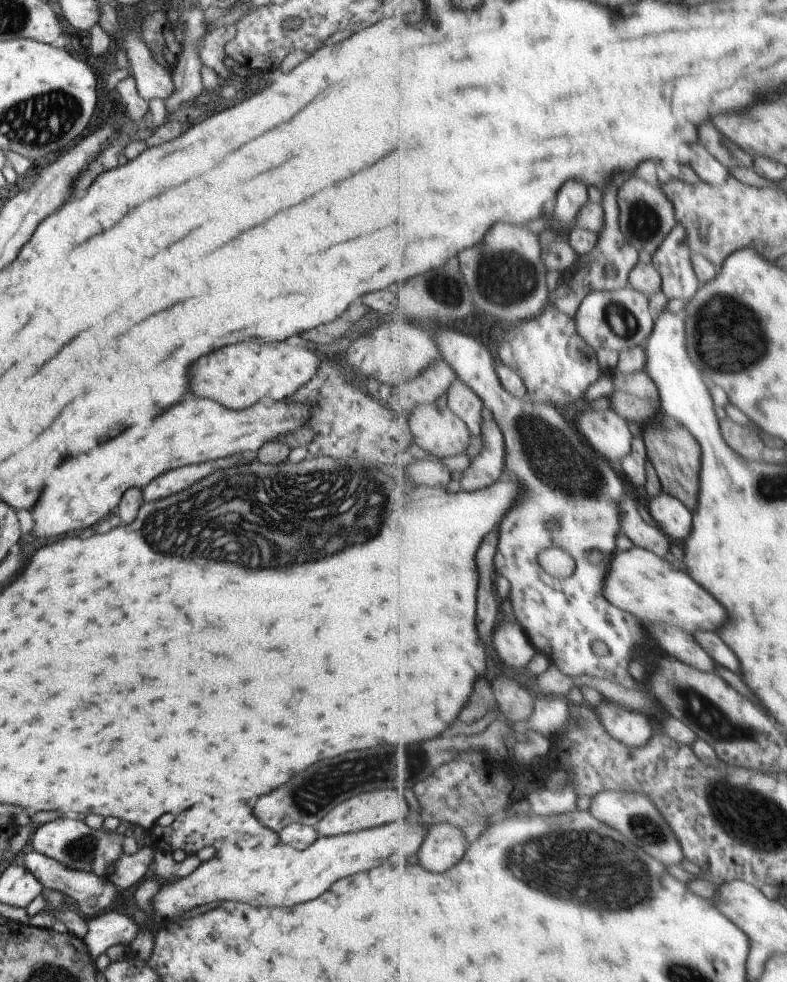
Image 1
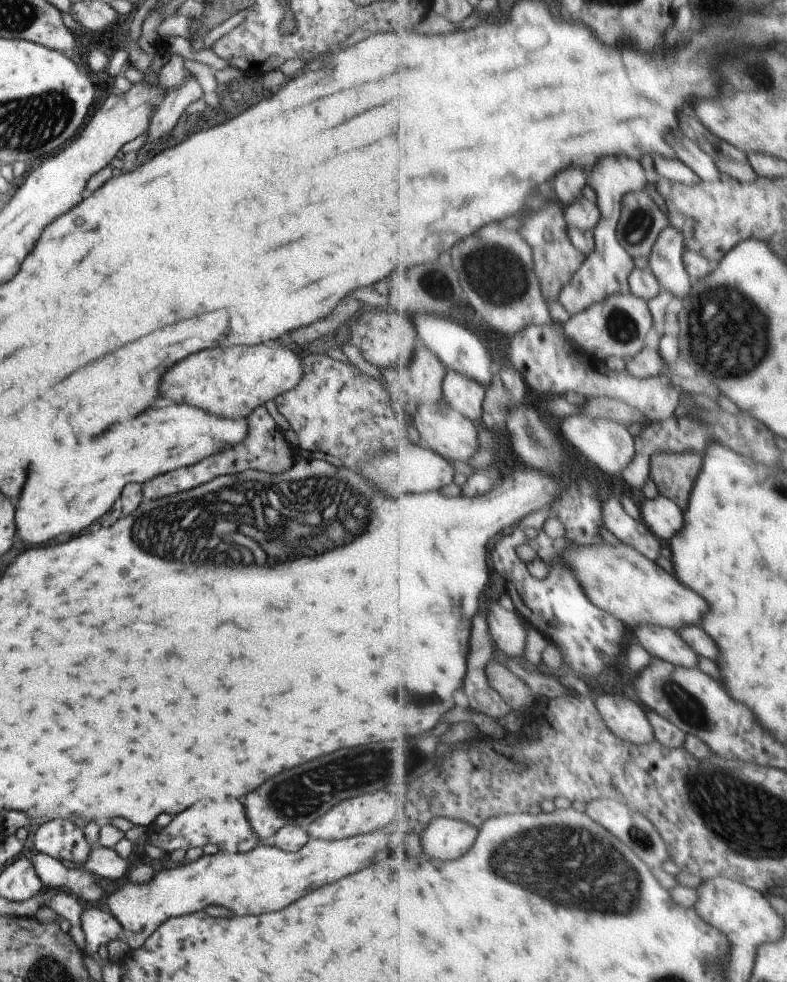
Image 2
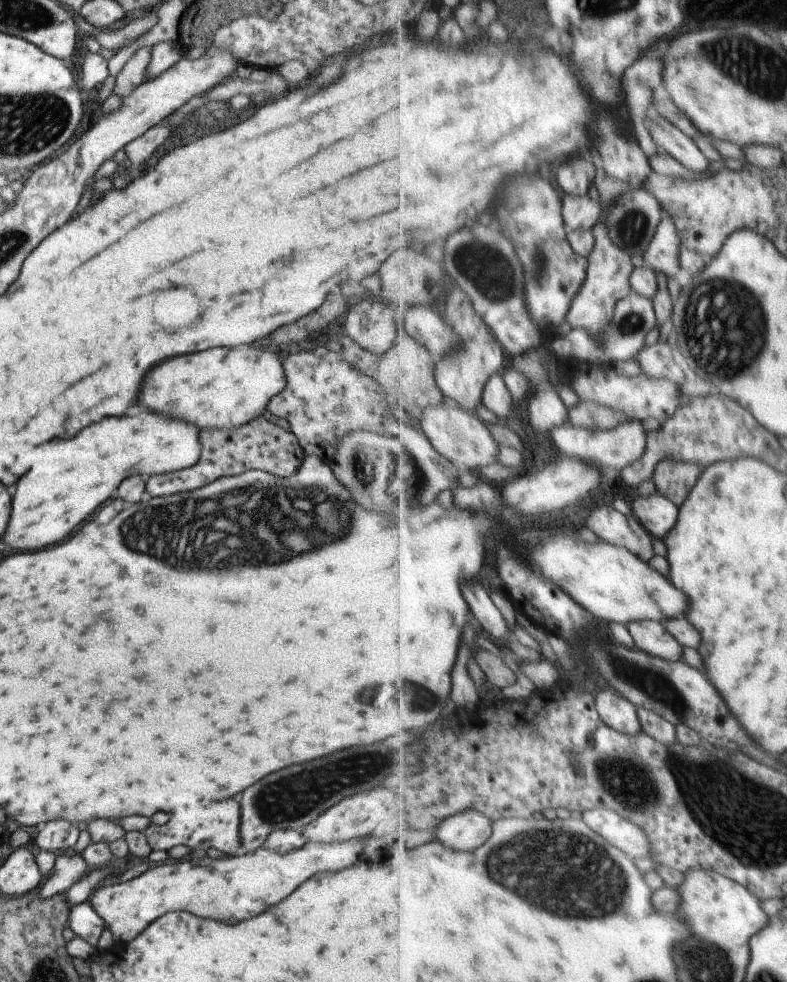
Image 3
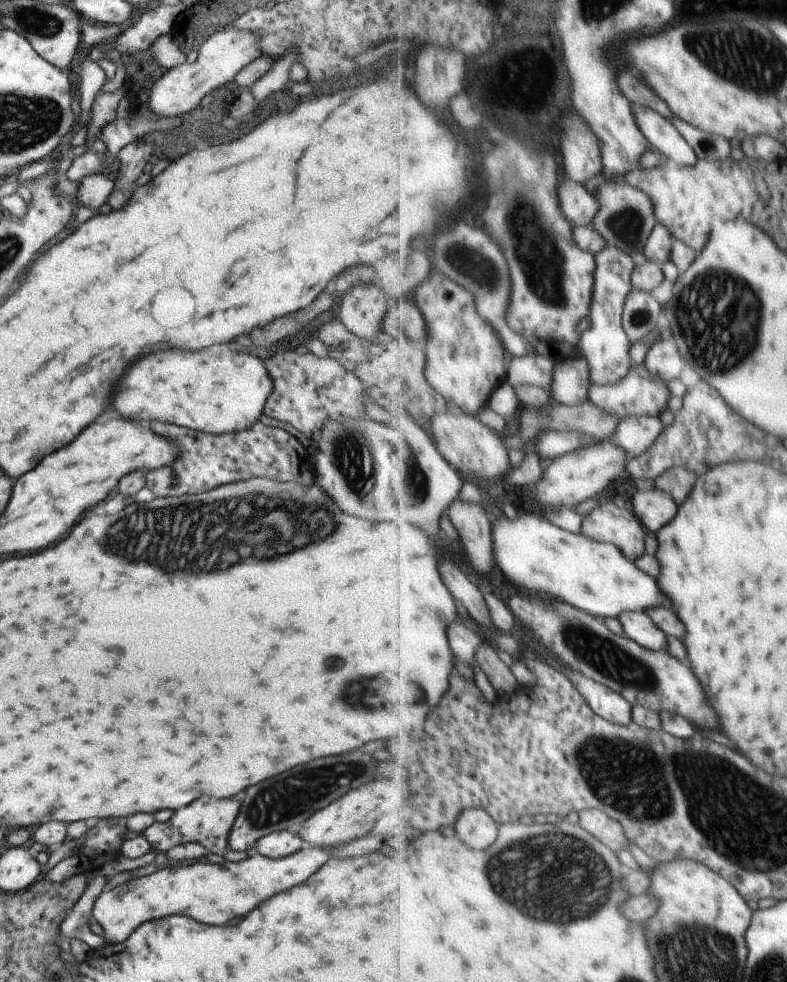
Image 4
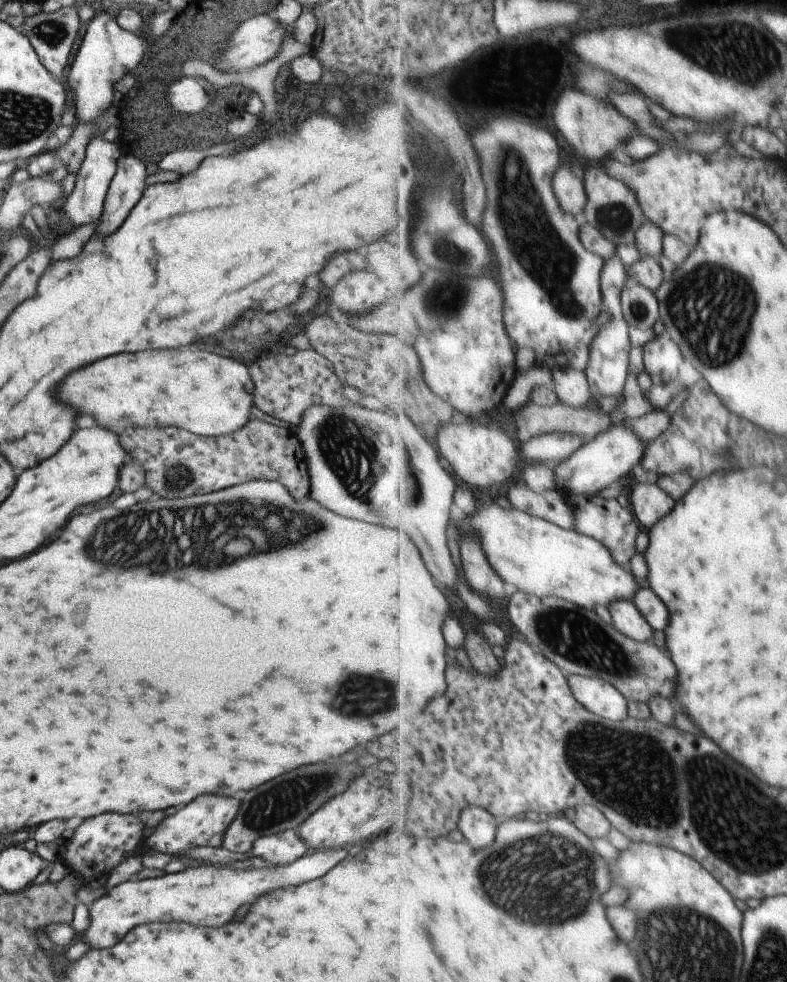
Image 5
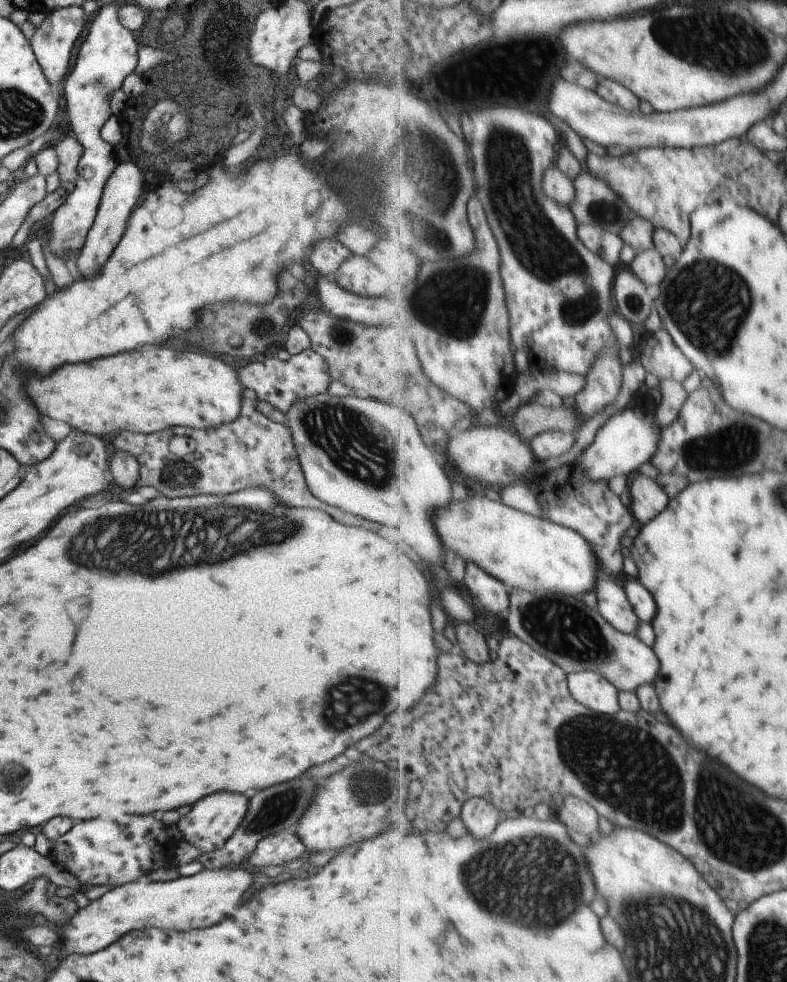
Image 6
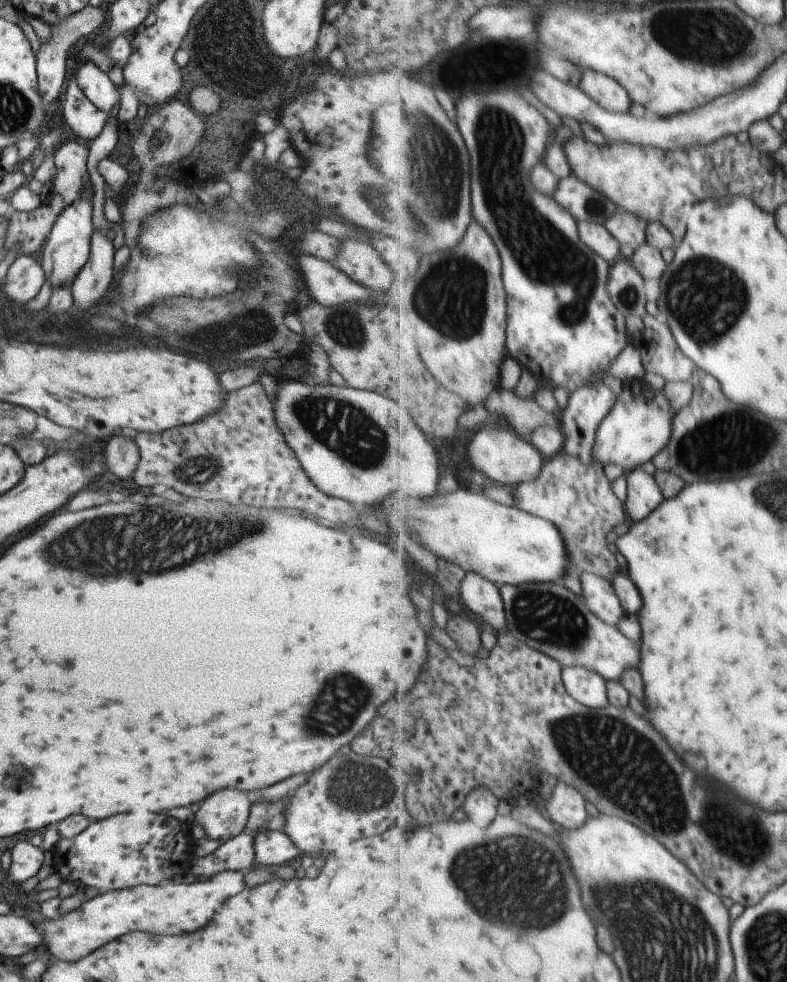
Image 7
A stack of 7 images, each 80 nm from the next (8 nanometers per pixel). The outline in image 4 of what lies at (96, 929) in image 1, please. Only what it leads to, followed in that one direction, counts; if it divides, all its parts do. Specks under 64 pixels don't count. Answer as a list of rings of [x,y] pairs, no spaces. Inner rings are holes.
[[[91,875],[88,878],[81,896],[72,906],[70,913],[59,924],[60,939],[71,940],[71,938],[77,938],[77,940],[85,942],[90,950],[94,950],[99,946],[98,936],[87,929],[87,919],[89,918],[93,922],[90,914],[93,901],[109,879],[109,877],[96,875]]]

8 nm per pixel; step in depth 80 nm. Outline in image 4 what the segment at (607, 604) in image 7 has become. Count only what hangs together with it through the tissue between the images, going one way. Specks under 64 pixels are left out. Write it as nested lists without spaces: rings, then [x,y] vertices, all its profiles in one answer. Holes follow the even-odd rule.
[[[645,611],[624,612],[618,620],[621,622],[623,634],[645,648],[649,647],[656,651],[665,648],[665,632]]]

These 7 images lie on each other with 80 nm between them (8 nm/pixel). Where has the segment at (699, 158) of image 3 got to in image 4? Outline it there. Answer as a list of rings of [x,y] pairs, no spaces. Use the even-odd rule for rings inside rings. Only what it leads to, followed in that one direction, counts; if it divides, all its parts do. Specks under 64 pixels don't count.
[[[635,104],[635,116],[637,124],[643,130],[645,138],[657,148],[657,151],[671,160],[675,160],[682,165],[692,167],[699,160],[696,152],[689,146],[689,143],[682,134],[677,132],[677,128],[665,120],[661,114],[647,106]]]

